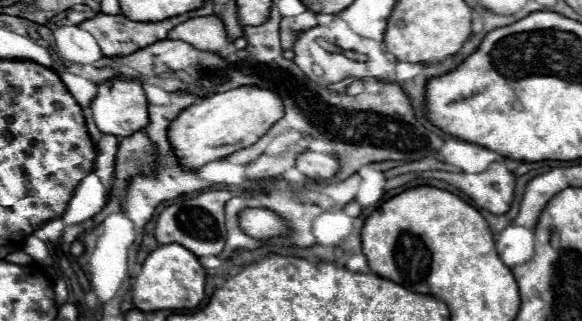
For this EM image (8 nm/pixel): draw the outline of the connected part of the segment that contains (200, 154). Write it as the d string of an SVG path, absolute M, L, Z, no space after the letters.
M240 86L196 100L192 106L182 110L178 118L168 126L168 140L172 152L178 158L178 164L184 170L198 170L208 162L226 158L228 154L254 144L282 116L284 104L276 92L256 86Z

